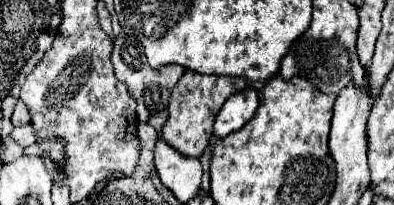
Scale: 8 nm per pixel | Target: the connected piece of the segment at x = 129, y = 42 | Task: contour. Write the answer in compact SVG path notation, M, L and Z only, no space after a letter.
M121 35L115 37L113 41L113 55L111 55L111 63L115 67L115 75L119 81L123 81L129 89L129 93L137 99L137 117L141 123L145 123L151 115L163 111L167 107L169 95L173 85L179 81L179 77L183 75L183 67L177 65L165 65L159 69L153 69L147 59L145 59L145 51L141 47L141 43L133 37L133 35Z

